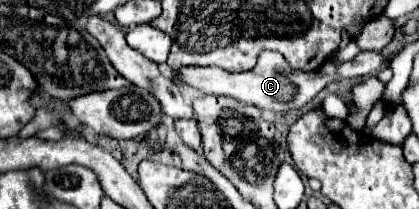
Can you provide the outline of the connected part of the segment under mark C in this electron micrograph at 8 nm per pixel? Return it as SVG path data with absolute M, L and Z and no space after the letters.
M261 51L255 69L249 73L225 73L219 67L183 67L183 69L177 69L177 72L182 81L179 88L185 101L201 95L229 95L237 101L255 105L255 107L265 109L265 111L285 113L289 109L301 109L323 87L327 87L333 81L349 79L349 77L361 77L361 75L375 75L383 63L385 63L385 57L381 53L365 51L365 53L359 53L357 57L353 57L351 61L343 63L339 67L335 67L335 65L331 65L331 61L327 61L325 65L321 65L315 71L297 71L297 69L289 67L289 63L283 59L281 53Z

